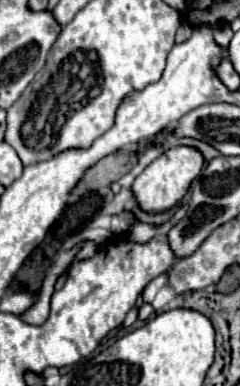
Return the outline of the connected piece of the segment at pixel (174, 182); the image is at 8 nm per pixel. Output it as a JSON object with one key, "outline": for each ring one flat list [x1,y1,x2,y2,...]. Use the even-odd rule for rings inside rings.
{"outline":[[177,146,175,150,167,150,163,152,157,160,153,160,133,182,131,192,139,204,139,208,143,212,149,214,157,214,157,212,165,212,173,206,179,204,179,200,187,194,193,178,197,178,197,174,203,168,203,156,201,152,197,152,195,148,189,146]]}

